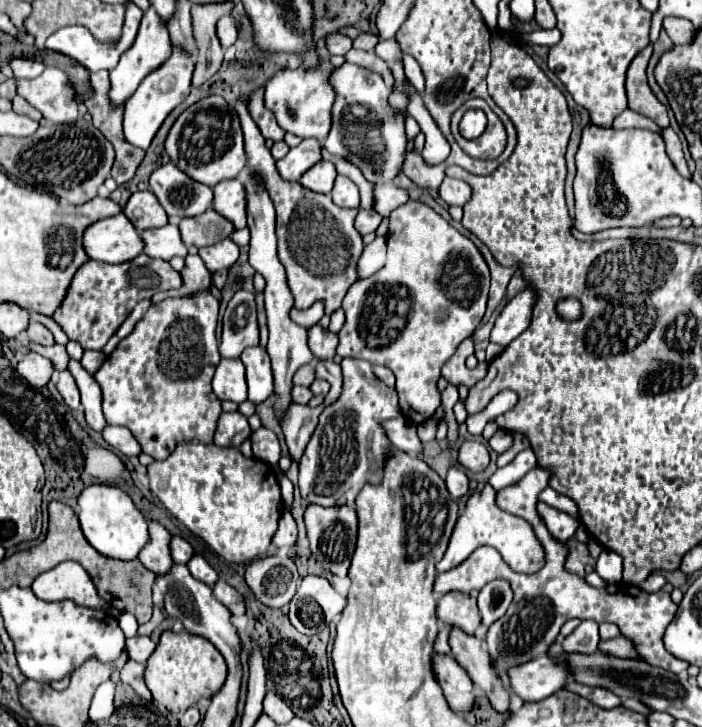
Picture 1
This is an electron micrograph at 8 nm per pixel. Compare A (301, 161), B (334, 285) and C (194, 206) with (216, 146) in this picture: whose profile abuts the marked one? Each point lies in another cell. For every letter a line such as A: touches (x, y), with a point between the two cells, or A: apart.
A: apart
B: touches (242, 134)
C: touches (188, 175)

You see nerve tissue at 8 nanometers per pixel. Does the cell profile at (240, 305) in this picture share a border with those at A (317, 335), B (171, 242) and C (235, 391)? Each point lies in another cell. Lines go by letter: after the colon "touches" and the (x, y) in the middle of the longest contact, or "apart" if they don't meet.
A: apart
B: apart
C: touches (230, 357)

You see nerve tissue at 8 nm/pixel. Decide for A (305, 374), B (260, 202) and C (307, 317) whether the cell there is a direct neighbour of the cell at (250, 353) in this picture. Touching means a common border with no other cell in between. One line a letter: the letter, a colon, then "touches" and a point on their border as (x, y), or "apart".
A: apart
B: touches (271, 370)
C: apart

